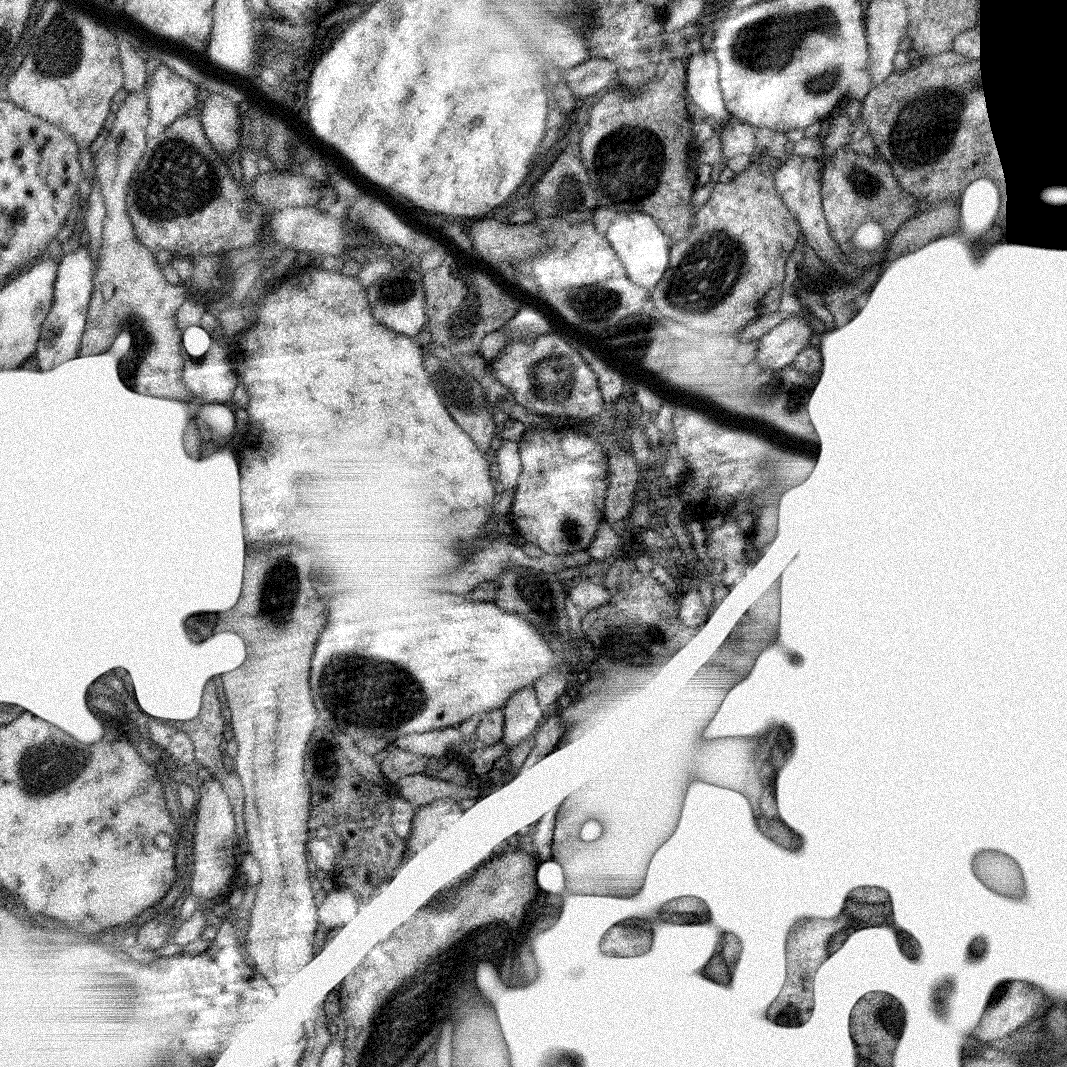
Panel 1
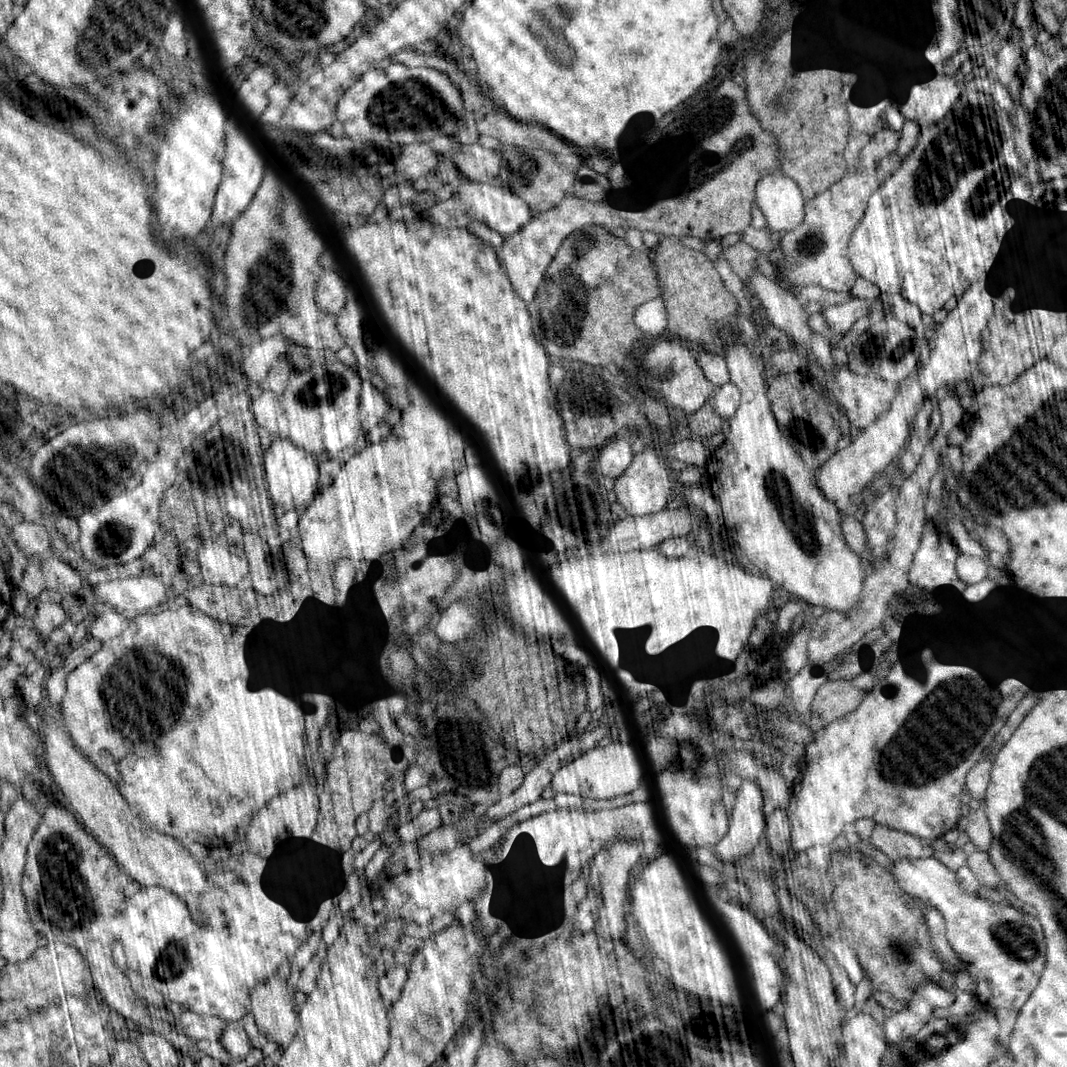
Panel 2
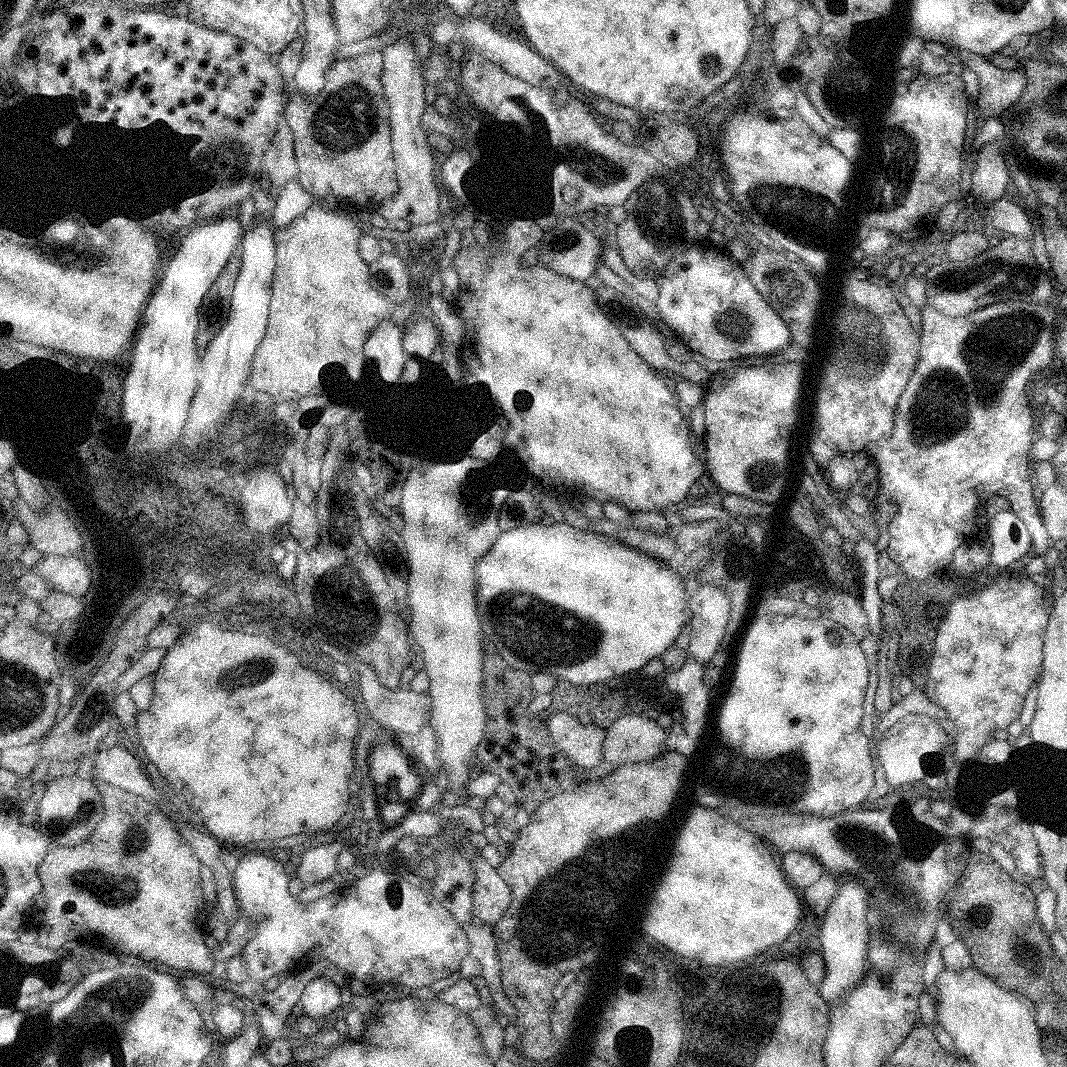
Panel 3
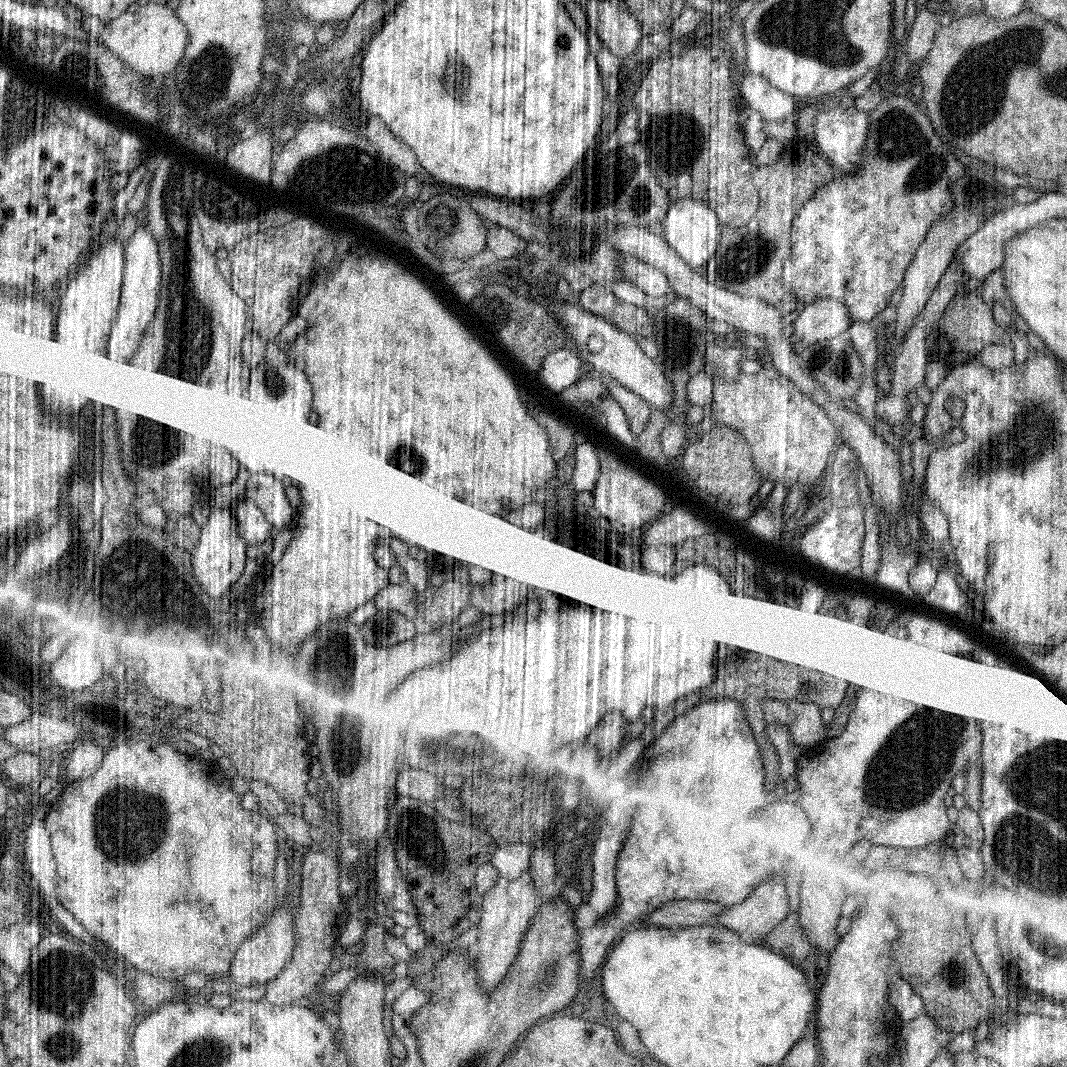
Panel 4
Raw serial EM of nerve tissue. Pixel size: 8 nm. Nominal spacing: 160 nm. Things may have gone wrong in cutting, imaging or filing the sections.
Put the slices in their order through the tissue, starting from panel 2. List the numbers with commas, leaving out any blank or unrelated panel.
2, 4, 1, 3

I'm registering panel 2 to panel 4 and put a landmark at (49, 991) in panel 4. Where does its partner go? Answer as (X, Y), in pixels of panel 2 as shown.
(49, 856)

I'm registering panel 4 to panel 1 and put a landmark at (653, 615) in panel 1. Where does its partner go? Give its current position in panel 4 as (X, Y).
(733, 575)

